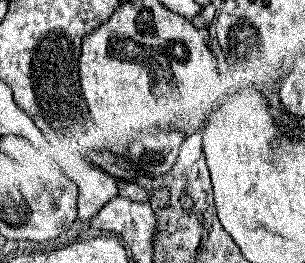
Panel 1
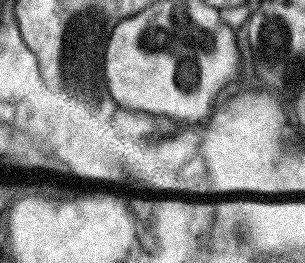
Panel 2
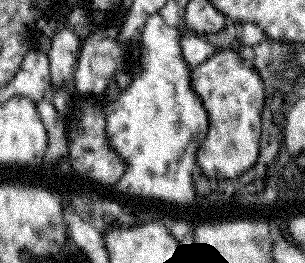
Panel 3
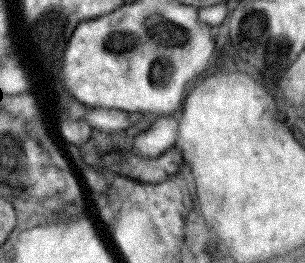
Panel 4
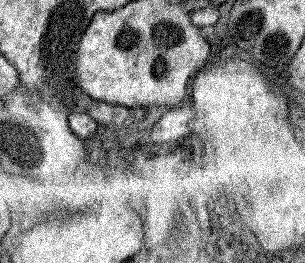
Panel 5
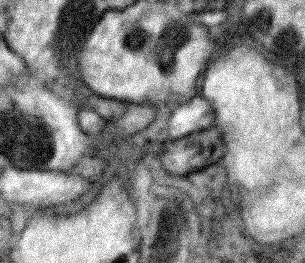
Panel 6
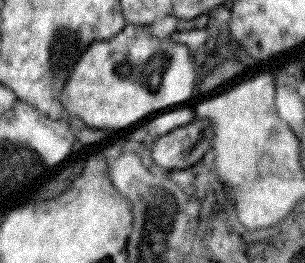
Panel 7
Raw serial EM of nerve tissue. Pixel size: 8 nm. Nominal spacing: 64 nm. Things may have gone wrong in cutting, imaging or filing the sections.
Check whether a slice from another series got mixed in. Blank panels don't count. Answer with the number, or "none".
3

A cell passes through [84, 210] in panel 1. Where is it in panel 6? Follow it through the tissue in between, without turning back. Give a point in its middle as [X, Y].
[26, 127]

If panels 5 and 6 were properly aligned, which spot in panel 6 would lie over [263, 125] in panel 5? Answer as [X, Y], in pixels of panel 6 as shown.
[273, 122]

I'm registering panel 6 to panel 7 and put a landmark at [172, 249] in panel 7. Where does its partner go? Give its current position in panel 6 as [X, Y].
[184, 248]

